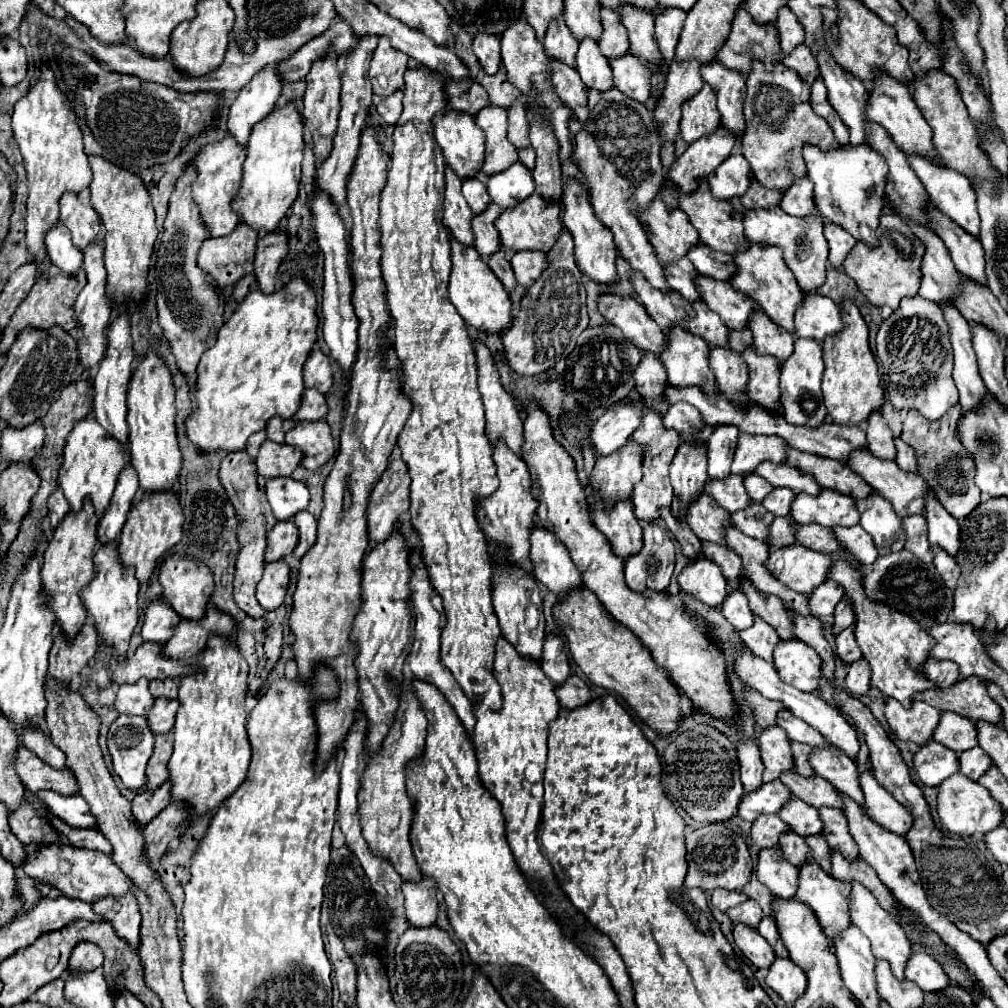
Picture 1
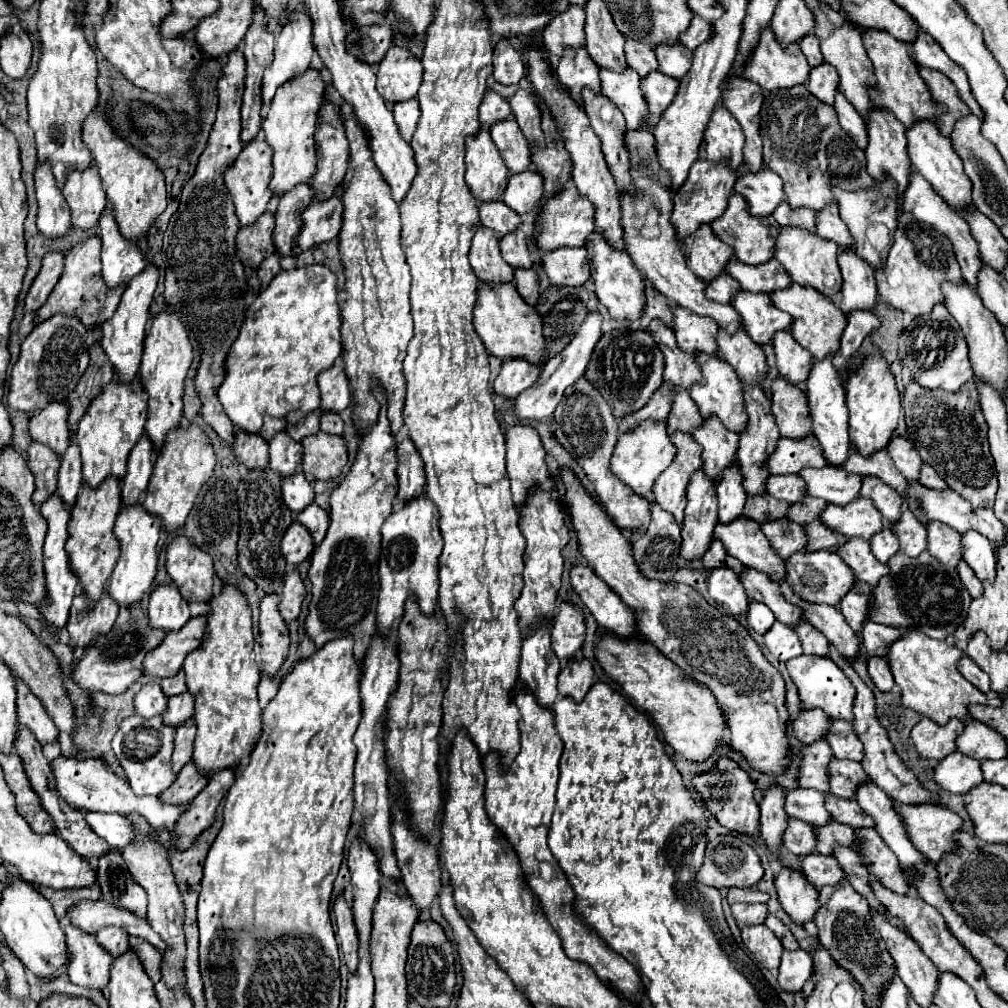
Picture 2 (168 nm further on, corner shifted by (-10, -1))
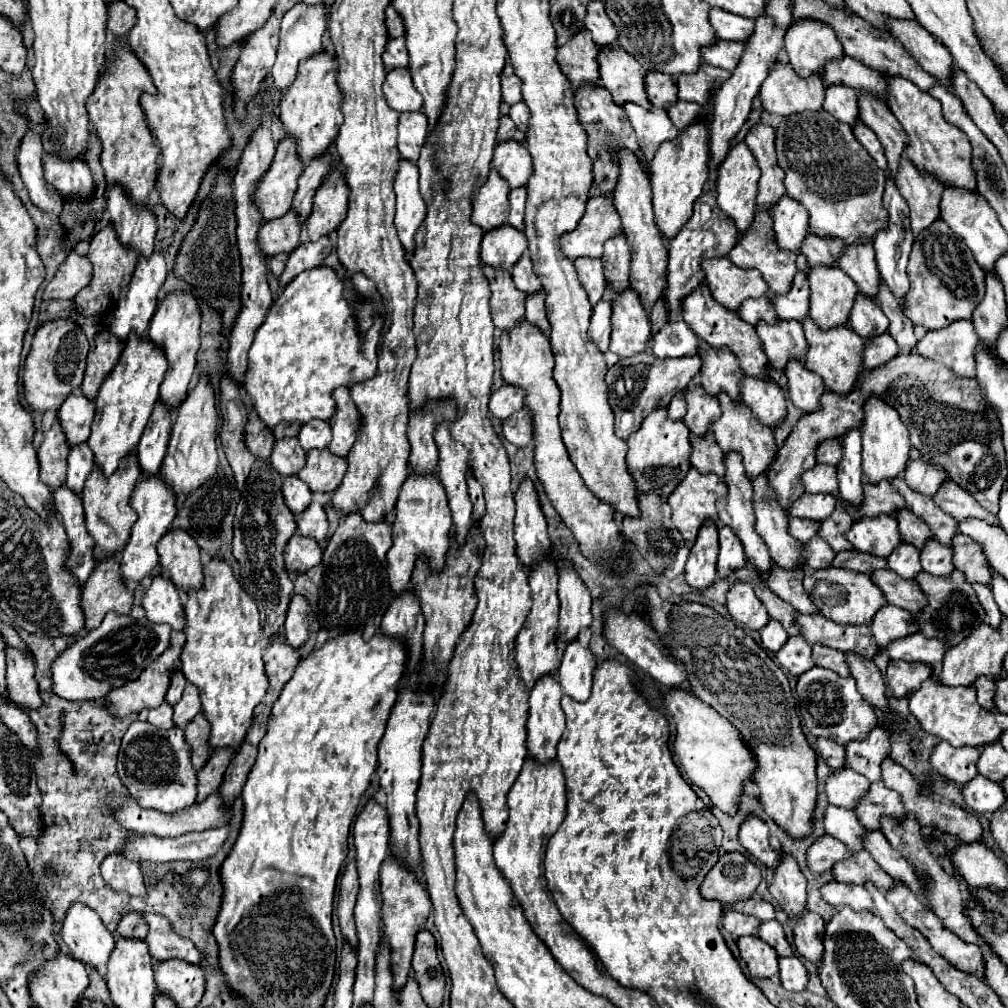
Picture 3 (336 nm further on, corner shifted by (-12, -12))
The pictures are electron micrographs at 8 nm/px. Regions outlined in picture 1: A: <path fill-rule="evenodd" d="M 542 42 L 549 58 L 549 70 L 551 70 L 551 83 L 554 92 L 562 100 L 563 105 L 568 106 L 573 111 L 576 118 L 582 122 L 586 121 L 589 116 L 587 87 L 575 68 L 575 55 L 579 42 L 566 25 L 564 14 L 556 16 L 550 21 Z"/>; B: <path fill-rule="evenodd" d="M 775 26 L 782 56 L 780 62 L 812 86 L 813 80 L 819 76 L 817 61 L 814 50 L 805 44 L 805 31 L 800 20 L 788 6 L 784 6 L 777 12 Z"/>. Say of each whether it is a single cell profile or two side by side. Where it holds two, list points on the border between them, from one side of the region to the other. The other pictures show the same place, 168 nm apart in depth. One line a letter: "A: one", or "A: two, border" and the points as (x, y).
A: two, border (549, 59), (558, 58), (574, 67)
B: two, border (804, 43), (799, 42), (782, 57)

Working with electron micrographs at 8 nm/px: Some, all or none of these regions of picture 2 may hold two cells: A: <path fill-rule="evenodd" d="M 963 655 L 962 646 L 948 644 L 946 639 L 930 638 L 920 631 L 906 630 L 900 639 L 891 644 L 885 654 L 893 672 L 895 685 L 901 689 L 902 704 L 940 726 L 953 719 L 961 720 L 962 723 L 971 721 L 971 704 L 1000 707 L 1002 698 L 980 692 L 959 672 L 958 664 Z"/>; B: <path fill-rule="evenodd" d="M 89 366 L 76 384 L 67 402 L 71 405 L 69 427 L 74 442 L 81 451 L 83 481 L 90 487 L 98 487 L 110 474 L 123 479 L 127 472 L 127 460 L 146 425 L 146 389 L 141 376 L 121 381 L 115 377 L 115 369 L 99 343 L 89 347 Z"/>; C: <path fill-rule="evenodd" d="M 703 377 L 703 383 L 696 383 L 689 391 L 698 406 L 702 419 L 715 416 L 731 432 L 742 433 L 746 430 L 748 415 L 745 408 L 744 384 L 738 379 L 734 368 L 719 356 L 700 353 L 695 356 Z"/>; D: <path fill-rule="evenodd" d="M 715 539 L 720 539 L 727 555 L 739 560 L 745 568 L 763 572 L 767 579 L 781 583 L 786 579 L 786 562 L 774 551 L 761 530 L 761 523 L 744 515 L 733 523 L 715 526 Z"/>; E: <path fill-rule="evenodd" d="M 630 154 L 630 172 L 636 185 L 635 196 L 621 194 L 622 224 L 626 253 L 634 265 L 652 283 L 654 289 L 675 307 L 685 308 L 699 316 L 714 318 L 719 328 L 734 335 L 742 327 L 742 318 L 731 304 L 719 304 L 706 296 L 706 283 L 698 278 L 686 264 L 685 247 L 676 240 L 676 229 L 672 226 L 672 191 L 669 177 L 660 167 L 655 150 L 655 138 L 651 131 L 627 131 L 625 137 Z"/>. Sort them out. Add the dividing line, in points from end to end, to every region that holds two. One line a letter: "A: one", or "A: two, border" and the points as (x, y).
A: one
B: two, border (115, 378), (112, 378), (91, 400), (85, 414), (77, 422), (74, 433)
C: one
D: one
E: one

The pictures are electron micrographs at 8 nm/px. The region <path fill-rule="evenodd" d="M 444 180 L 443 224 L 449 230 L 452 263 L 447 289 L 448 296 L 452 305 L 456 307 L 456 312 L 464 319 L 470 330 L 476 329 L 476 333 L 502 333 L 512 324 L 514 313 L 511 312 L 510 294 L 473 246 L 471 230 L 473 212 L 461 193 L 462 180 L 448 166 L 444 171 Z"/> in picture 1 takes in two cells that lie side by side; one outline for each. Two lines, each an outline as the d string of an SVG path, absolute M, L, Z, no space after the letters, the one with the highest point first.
M446 166L444 171L443 196L443 224L452 232L454 238L463 245L473 246L473 233L471 230L472 209L461 193L461 183L451 167Z
M449 232L449 242L452 268L447 291L456 312L464 319L470 330L476 329L476 333L502 333L508 330L514 313L511 312L510 294L504 289L502 282L492 273L474 246L459 243L452 232Z

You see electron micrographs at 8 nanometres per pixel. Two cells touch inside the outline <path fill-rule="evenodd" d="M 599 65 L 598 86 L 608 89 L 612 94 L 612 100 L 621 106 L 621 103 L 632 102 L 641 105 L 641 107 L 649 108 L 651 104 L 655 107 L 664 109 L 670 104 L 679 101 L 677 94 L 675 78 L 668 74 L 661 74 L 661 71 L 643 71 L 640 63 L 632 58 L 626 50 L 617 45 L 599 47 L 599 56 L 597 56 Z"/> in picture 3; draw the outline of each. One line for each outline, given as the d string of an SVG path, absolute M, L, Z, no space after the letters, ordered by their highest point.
M617 45L599 47L597 56L599 65L598 86L608 89L612 100L621 106L621 103L632 102L649 108L648 96L644 87L643 68L632 55Z
M647 71L643 77L646 96L649 103L664 109L670 104L679 101L675 78L661 71Z

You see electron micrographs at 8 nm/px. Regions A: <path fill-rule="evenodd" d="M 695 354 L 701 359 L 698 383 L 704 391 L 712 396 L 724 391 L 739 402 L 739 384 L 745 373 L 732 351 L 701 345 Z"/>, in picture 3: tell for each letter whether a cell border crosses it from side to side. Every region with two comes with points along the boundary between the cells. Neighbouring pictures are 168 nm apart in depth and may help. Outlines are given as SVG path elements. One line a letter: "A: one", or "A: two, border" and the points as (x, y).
A: one

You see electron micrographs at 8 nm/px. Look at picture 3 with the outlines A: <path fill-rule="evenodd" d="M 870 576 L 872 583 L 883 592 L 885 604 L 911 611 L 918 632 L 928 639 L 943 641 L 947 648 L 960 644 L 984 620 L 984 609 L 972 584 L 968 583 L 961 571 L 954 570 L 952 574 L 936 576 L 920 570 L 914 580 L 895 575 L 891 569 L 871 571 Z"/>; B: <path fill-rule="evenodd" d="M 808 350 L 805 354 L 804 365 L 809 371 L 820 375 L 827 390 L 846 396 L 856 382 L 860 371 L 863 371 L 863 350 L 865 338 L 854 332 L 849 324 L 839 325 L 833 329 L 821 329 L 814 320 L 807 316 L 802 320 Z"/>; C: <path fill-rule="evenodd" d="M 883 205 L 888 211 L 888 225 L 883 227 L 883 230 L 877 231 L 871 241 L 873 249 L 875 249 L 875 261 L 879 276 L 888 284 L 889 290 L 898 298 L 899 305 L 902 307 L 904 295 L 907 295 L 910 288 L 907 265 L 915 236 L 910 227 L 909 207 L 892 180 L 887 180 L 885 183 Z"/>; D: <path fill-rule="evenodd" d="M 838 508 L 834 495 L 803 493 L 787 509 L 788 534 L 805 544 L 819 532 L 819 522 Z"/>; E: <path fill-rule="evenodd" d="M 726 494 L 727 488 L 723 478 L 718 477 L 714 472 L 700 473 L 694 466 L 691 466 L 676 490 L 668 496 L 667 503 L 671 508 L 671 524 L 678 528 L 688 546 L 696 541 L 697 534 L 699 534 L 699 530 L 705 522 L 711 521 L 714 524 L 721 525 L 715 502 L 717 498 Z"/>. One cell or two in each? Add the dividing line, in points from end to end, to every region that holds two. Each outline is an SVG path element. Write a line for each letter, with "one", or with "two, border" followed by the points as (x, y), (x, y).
A: two, border (914, 580), (925, 599), (924, 604), (914, 614)
B: one
C: one
D: two, border (787, 516), (794, 515), (812, 518), (818, 522)
E: one

